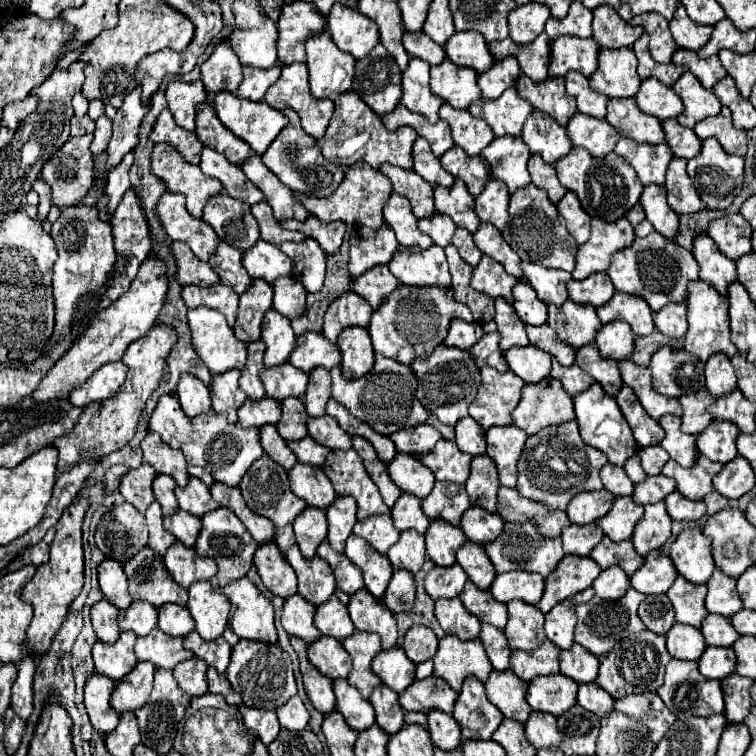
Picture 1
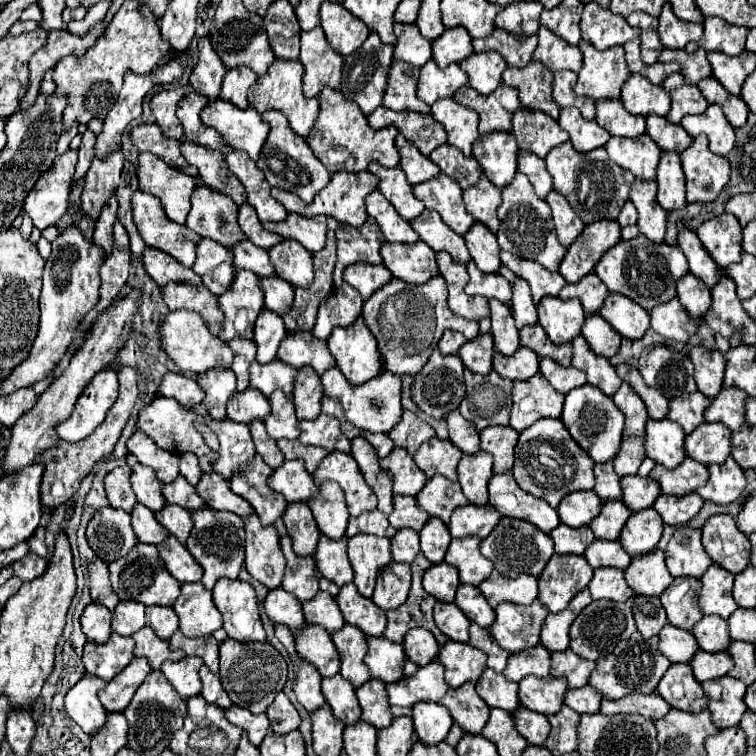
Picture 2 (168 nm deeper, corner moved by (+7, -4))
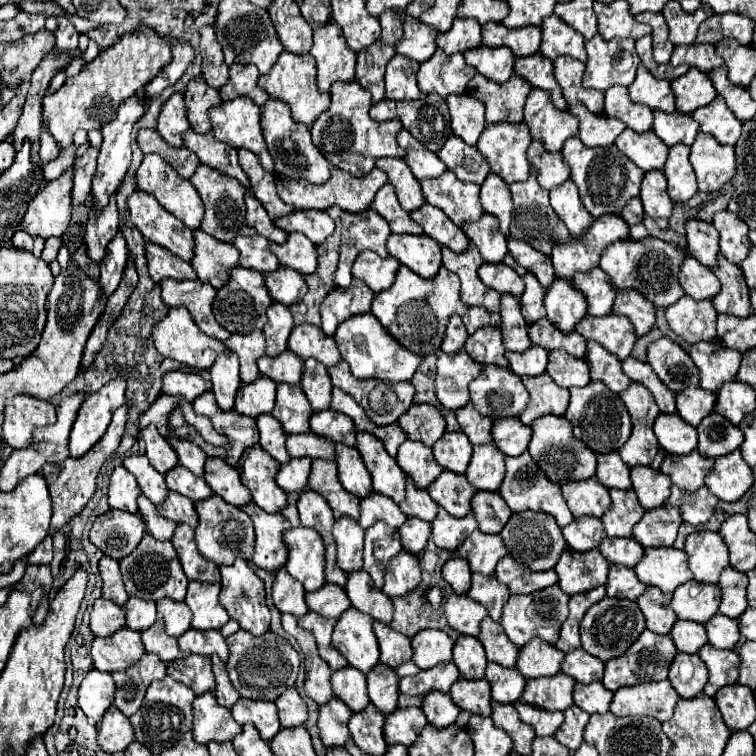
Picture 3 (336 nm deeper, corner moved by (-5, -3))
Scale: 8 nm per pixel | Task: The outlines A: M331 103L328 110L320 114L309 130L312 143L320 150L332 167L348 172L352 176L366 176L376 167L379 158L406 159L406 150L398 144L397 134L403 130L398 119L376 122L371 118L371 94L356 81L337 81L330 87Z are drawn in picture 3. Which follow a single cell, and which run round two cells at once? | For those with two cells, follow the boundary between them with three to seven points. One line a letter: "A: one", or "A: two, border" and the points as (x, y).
A: one

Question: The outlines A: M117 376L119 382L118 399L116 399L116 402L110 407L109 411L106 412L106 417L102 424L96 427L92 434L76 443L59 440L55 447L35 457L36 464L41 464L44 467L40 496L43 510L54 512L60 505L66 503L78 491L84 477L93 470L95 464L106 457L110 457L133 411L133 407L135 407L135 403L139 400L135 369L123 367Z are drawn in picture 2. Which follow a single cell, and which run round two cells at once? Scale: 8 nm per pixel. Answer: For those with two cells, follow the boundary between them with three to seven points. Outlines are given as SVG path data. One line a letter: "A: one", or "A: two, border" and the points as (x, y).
A: one

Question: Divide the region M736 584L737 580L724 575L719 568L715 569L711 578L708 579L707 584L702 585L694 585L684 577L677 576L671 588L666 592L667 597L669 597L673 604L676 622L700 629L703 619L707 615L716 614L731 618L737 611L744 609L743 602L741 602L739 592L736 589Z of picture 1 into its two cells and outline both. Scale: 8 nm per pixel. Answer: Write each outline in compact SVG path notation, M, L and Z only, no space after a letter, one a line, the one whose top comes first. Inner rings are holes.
M716 568L707 581L708 592L705 598L705 608L709 614L723 615L731 618L743 608L743 602L736 589L737 580L724 575Z
M677 576L666 592L673 604L676 622L700 629L703 619L710 615L705 608L707 592L706 584L694 585L684 577Z

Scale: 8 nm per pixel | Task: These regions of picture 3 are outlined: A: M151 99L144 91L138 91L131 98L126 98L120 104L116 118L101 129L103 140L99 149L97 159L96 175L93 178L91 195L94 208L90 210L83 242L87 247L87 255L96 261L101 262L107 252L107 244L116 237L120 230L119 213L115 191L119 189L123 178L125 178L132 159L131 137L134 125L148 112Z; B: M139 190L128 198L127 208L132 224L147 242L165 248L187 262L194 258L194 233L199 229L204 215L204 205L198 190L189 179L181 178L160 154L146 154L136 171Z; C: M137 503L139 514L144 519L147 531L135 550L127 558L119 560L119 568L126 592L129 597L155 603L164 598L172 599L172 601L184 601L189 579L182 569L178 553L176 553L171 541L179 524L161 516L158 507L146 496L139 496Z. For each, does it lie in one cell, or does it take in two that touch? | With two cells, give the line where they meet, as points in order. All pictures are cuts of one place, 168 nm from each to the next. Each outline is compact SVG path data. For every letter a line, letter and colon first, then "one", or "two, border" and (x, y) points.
A: two, border (114, 193), (102, 207), (94, 208)
B: two, border (139, 189), (151, 194), (192, 231)
C: two, border (145, 532), (160, 541), (170, 541)

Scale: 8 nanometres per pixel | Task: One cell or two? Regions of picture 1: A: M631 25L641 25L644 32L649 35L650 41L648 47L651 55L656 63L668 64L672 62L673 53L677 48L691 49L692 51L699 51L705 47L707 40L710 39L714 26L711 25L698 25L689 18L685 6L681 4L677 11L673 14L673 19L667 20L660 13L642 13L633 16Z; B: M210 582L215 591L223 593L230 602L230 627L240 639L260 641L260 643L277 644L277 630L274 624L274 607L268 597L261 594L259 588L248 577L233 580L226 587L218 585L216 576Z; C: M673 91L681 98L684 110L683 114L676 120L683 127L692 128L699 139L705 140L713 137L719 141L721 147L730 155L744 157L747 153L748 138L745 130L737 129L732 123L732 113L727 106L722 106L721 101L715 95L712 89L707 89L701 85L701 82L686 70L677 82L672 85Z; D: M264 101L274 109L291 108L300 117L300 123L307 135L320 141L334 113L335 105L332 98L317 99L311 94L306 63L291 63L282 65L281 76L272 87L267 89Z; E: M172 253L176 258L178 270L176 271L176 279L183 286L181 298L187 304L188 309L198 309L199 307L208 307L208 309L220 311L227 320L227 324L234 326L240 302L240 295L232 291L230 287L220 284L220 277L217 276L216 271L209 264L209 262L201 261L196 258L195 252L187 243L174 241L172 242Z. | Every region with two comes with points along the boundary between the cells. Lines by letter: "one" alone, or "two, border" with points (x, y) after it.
A: two, border (669, 20), (668, 28), (677, 47)
B: one
C: two, border (722, 106), (717, 114), (705, 116), (691, 127)
D: one
E: two, border (219, 284), (215, 283), (211, 286), (187, 284), (183, 286)

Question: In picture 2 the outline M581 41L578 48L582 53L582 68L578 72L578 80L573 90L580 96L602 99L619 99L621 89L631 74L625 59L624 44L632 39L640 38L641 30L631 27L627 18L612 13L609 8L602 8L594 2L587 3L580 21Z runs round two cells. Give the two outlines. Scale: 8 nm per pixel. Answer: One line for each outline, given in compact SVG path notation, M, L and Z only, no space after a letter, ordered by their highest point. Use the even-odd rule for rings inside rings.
M594 2L585 4L580 30L581 39L592 43L599 51L605 51L615 45L624 46L627 41L640 38L641 34L640 29L627 23L627 18Z
M588 41L578 43L582 53L582 68L573 90L580 96L602 99L619 99L621 89L631 74L623 46L615 45L599 51Z

